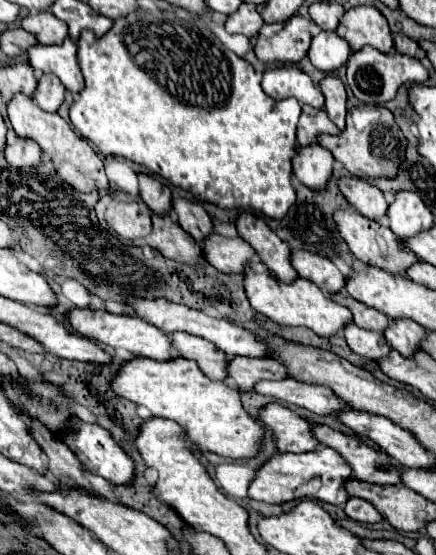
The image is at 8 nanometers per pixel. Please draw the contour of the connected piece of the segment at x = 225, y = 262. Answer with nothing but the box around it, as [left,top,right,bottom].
[204,232,254,272]

